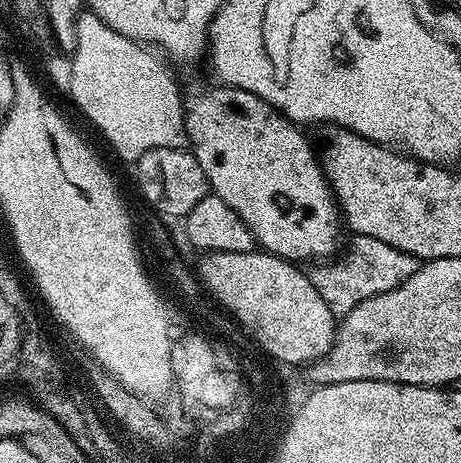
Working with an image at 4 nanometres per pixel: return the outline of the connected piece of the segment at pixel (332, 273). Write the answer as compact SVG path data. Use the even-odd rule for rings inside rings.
M357 236L355 240L352 249L345 251L344 257L337 256L327 263L317 264L313 268L317 269L310 273L314 287L318 287L318 295L326 299L326 303L337 315L346 314L358 307L358 303L398 287L410 279L410 275L414 275L418 264L417 258L406 251L398 251L398 247L390 247L390 243L382 243L382 239Z

